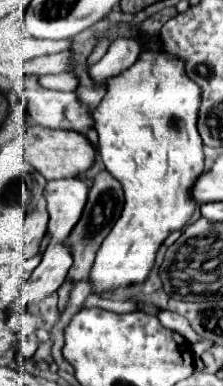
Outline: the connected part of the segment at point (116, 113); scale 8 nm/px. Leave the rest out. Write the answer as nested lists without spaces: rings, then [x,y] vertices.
[[[150,40],[148,50],[142,50],[140,58],[136,60],[136,64],[134,64],[128,72],[123,72],[122,74],[108,80],[107,92],[99,105],[94,108],[92,116],[94,116],[94,122],[96,122],[96,132],[98,132],[98,136],[100,136],[100,158],[102,158],[104,166],[108,168],[108,172],[110,172],[116,180],[122,182],[126,202],[124,202],[124,210],[122,210],[120,218],[116,220],[114,228],[112,228],[110,234],[104,238],[104,242],[102,242],[98,254],[96,254],[96,260],[94,260],[94,264],[92,264],[92,270],[90,270],[90,274],[88,274],[88,282],[90,282],[94,294],[112,292],[112,290],[122,288],[122,286],[134,286],[134,284],[142,284],[142,282],[146,282],[146,278],[148,278],[148,274],[150,274],[150,270],[152,270],[152,266],[154,266],[154,260],[156,260],[156,252],[158,252],[158,248],[164,244],[164,240],[166,240],[172,232],[182,230],[182,228],[188,224],[188,220],[192,218],[194,208],[196,208],[196,202],[194,202],[194,198],[192,198],[192,186],[194,186],[196,178],[204,172],[202,138],[200,138],[200,134],[198,134],[198,130],[196,130],[198,106],[200,106],[200,88],[198,88],[192,80],[188,80],[188,76],[186,76],[186,72],[184,72],[184,64],[182,64],[180,60],[176,60],[176,58],[172,58],[172,56],[160,52],[160,44],[158,44],[158,40]]]

